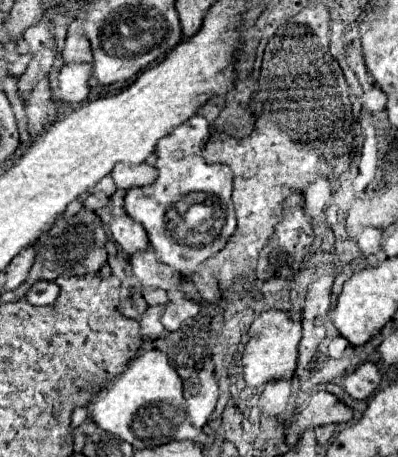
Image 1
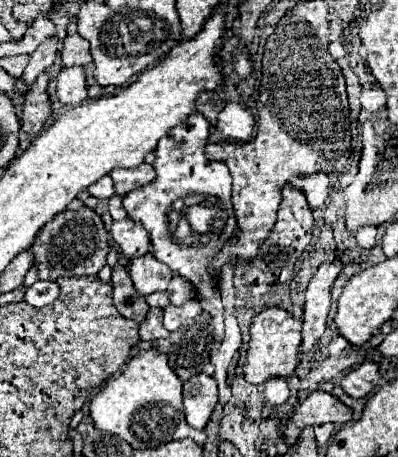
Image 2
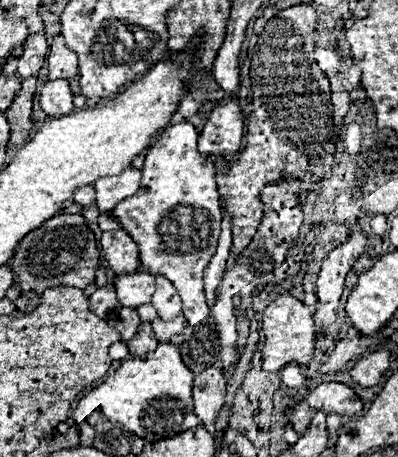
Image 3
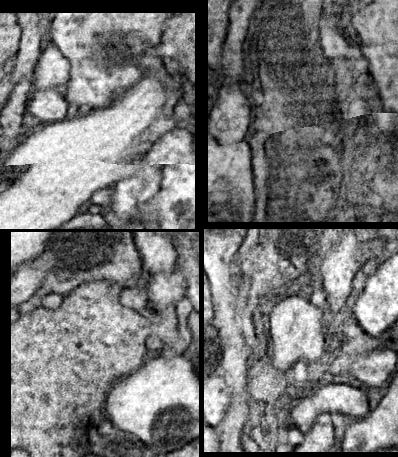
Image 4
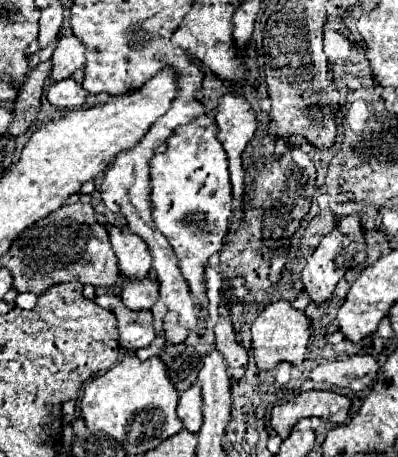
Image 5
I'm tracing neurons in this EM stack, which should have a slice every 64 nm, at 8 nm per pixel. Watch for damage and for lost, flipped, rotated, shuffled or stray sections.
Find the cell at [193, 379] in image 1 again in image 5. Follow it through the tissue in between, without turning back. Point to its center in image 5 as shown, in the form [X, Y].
[189, 413]

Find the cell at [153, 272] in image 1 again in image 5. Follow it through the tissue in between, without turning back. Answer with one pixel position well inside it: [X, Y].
[138, 295]

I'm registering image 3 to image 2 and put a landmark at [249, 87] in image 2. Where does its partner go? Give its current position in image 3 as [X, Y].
[237, 96]

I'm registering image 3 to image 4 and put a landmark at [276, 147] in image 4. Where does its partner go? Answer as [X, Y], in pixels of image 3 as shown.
[241, 165]

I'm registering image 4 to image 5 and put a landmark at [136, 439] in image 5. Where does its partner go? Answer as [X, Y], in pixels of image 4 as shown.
[160, 440]

